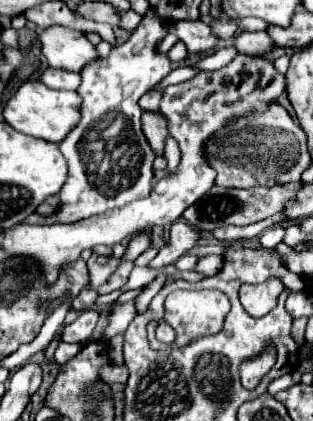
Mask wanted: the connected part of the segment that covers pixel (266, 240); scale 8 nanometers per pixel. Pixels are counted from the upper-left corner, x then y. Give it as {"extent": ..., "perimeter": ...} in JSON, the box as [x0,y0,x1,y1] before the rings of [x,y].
{"extent":[260,226,286,250],"perimeter":[[[272,226],[272,228],[268,228],[268,230],[260,236],[260,244],[262,244],[264,248],[272,250],[272,248],[276,248],[276,244],[282,242],[284,234],[286,234],[286,230],[284,230],[282,226]]]}

